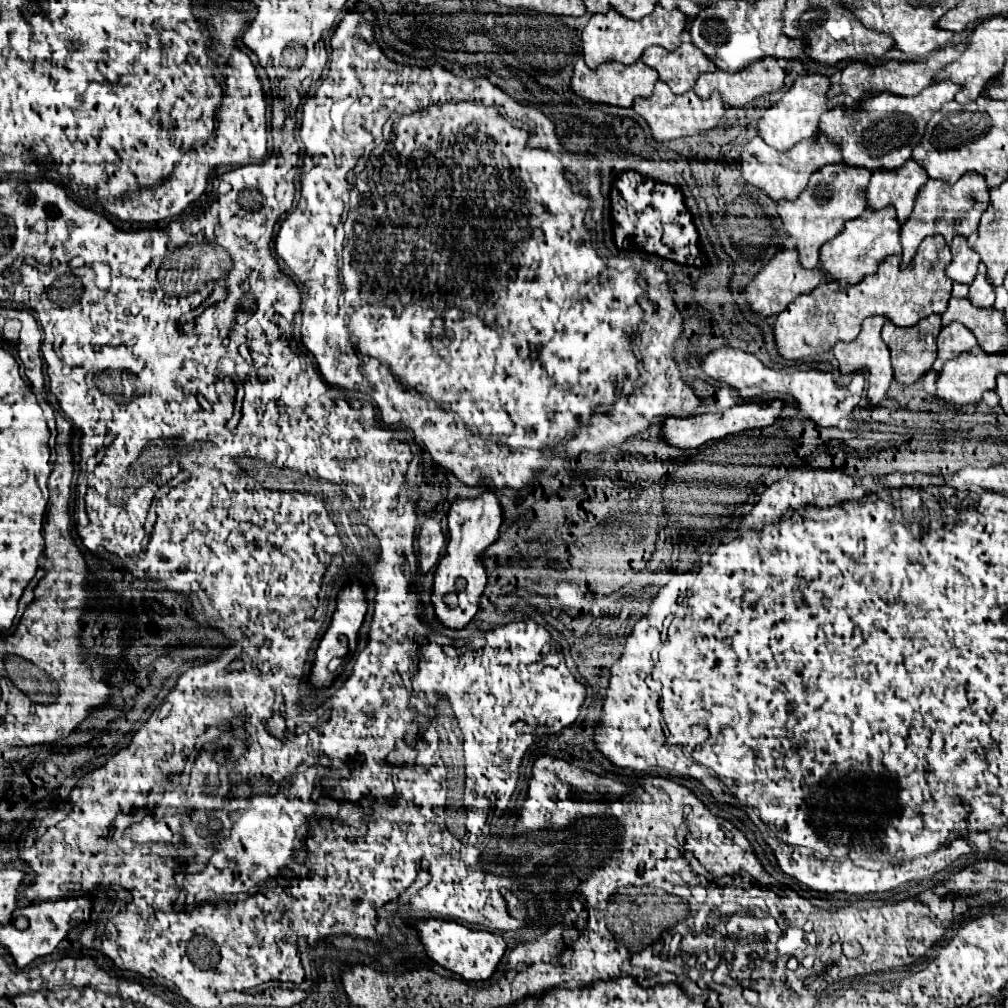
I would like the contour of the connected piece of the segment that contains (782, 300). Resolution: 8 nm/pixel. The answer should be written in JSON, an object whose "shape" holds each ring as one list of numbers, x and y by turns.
{"shape":[[781,250,775,254,775,258,771,258,765,268,761,268,761,272,745,286,747,292,747,304,749,310,757,316,771,316,771,314,779,314,785,310,785,306,797,298,799,294,809,294,815,286,819,286,819,282,823,280,823,272,819,268,815,270,805,270,801,268,799,260,797,260,797,252,795,250]]}

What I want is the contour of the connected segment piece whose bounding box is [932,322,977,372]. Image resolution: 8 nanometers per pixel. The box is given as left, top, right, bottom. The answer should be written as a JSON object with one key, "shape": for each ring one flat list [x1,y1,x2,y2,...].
{"shape":[[953,322,949,326,945,326,937,338,937,348,939,348,939,354,937,354,937,360,933,364,932,369,935,372,941,370,941,366,945,364,945,360,949,358,957,358,961,352,969,350,977,346,977,340,973,336,971,330,967,330,965,326,961,326,959,322]]}

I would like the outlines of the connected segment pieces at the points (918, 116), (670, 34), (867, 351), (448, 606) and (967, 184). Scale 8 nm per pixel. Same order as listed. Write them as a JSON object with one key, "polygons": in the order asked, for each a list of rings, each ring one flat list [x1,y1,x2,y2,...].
{"polygons":[[[943,80,927,86,917,96,893,96,893,94,875,94,869,100,861,100,853,106,855,114,845,114,847,106,835,106,819,118,819,132,823,132,829,142,837,142,847,166,861,166,867,170,895,170,903,166,917,142,925,134,925,124,945,102,953,100,959,86]],[[657,6,653,10,653,14,641,18,641,20,629,20,623,18,621,14,617,14,615,10,609,10,607,14,593,14,589,24,585,26,581,38,583,38,583,58,585,64,595,70,597,66,617,60,619,64,633,64,641,58,643,50,649,46,663,46,665,50,675,50,681,40,679,34,685,28,685,14,679,10,663,10,661,6]],[[875,316,867,318,863,322,861,334,855,340,851,340,849,344,847,342,837,342,835,348,833,348,835,362,837,362,837,368,839,368,841,374,851,374,851,372,867,374,867,400,869,400,867,406,877,406,885,398,887,388,889,388,889,384,893,380,889,348,881,340,881,326,883,326,883,322,885,322,885,318,875,318]],[[485,490,477,498,453,500,449,514,447,514,447,520,449,520,447,554,441,558,435,570,435,582,433,582,433,594,431,594,435,618,445,628,461,630,477,614,479,598,485,588,485,568,479,556,487,546,491,546,497,540,501,516,503,516,501,504,491,490]],[[975,172,961,176,961,180,953,186,941,182,941,180,929,178,915,200,915,208,913,208,909,220,901,228,901,248,903,248,901,266,907,266,913,260,917,246,927,236,941,234,947,244,951,242,953,236,965,236,965,238,971,236,977,230,981,214,985,212,987,204,989,204,989,190,985,186,985,178]]]}

